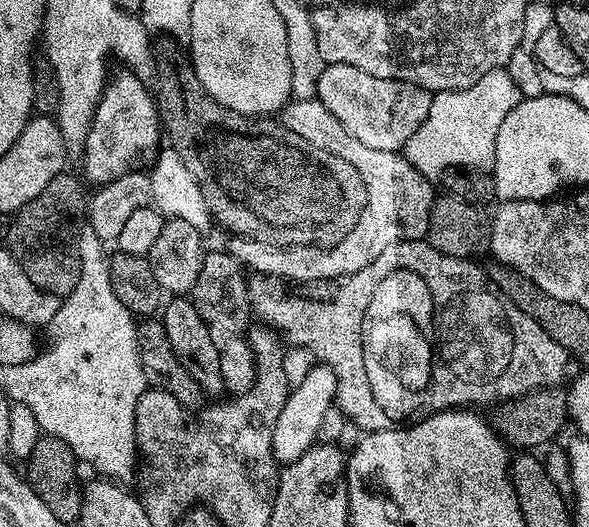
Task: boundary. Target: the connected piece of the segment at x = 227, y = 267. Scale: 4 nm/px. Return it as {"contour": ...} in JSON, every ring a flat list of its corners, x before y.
{"contour":[[205,251,202,270,190,293,192,304,198,310,198,314,202,314,202,322,206,322,206,330,210,330,210,338,214,338,217,346,237,339,238,334,249,327,254,316,248,294,248,280,240,272,244,273,242,265,230,251]]}

